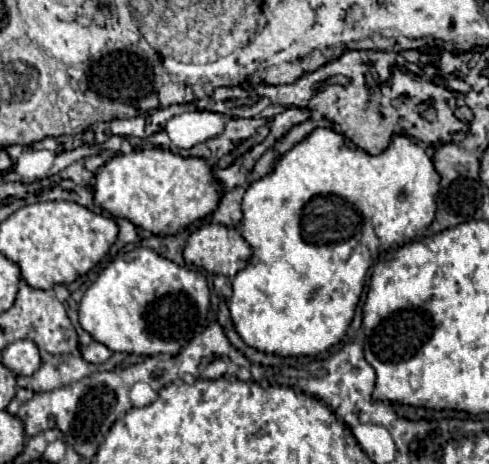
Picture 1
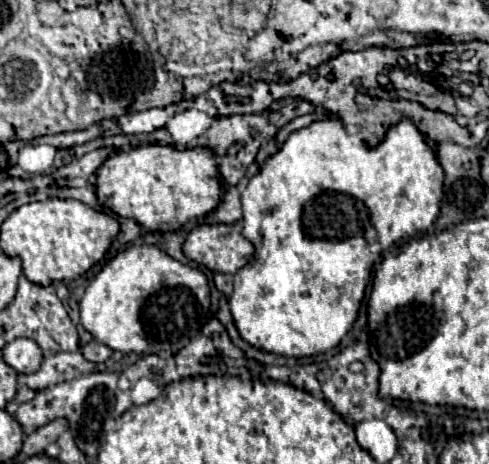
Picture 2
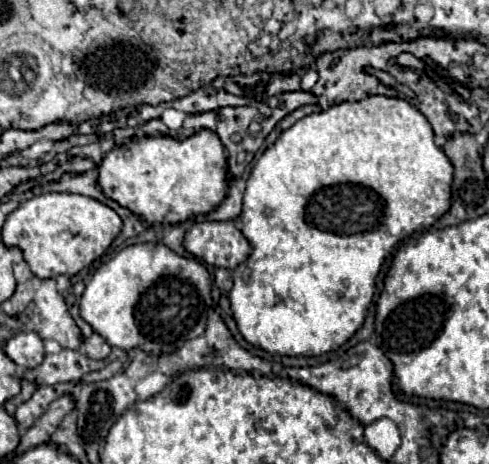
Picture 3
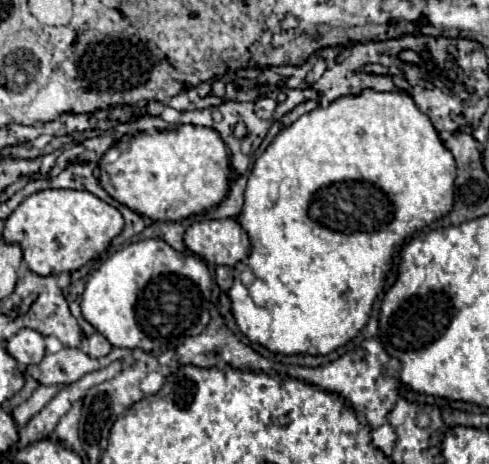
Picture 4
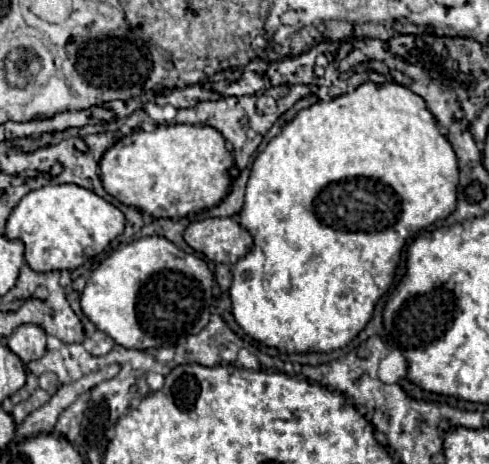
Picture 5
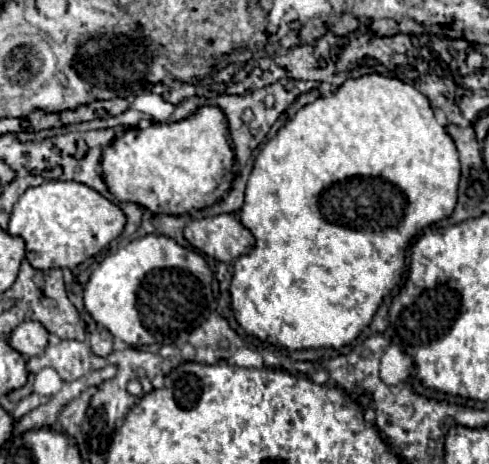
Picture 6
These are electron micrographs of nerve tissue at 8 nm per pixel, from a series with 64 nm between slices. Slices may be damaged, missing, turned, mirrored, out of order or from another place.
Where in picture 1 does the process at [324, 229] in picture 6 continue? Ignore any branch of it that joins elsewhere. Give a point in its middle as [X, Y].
[305, 224]

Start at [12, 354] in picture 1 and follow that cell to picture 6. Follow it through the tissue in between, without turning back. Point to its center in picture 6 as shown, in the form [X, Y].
[30, 339]

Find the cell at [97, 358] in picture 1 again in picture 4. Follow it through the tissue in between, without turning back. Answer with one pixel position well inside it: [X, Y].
[98, 347]

